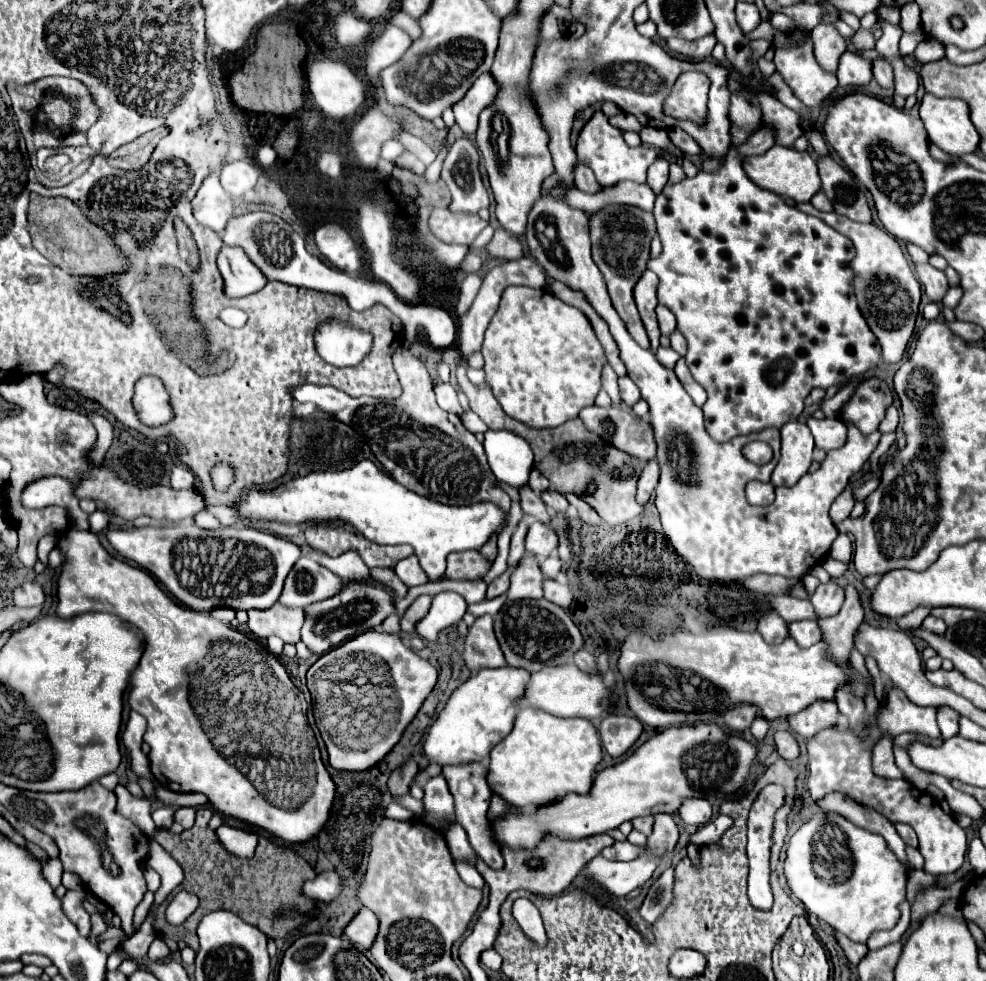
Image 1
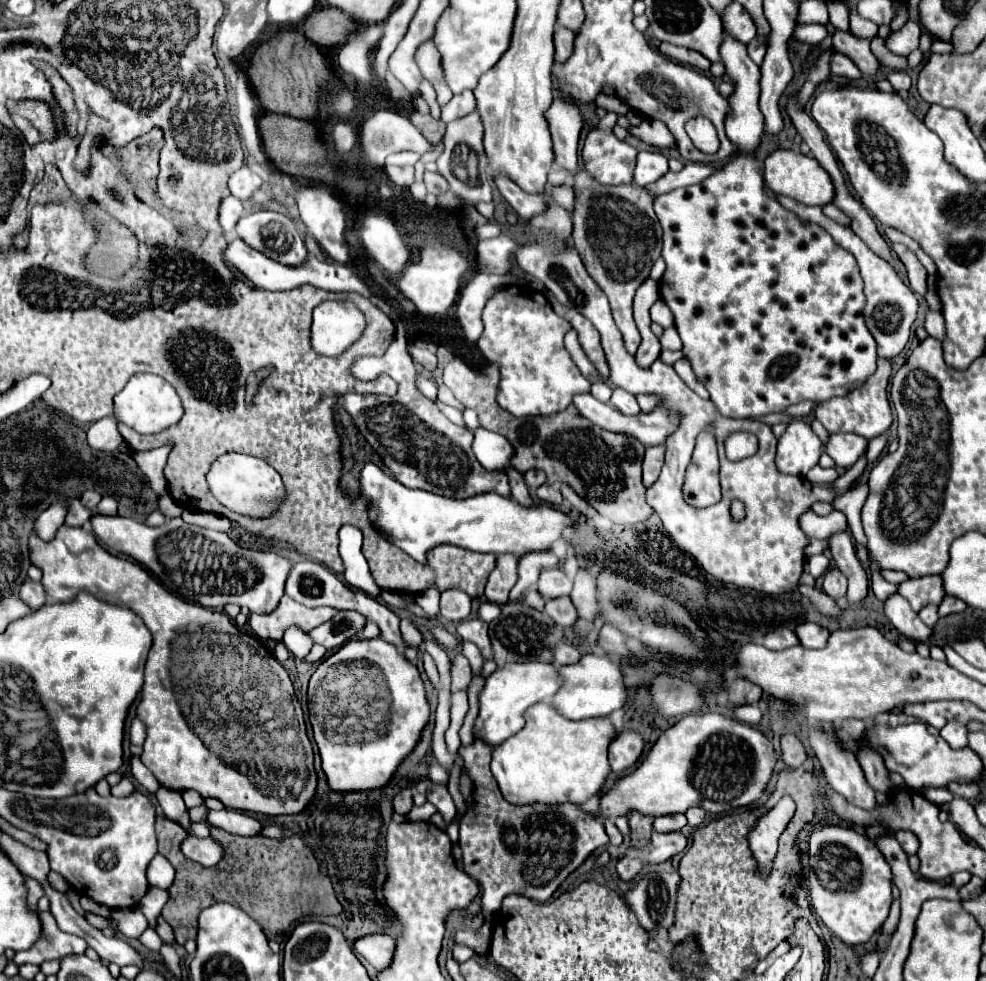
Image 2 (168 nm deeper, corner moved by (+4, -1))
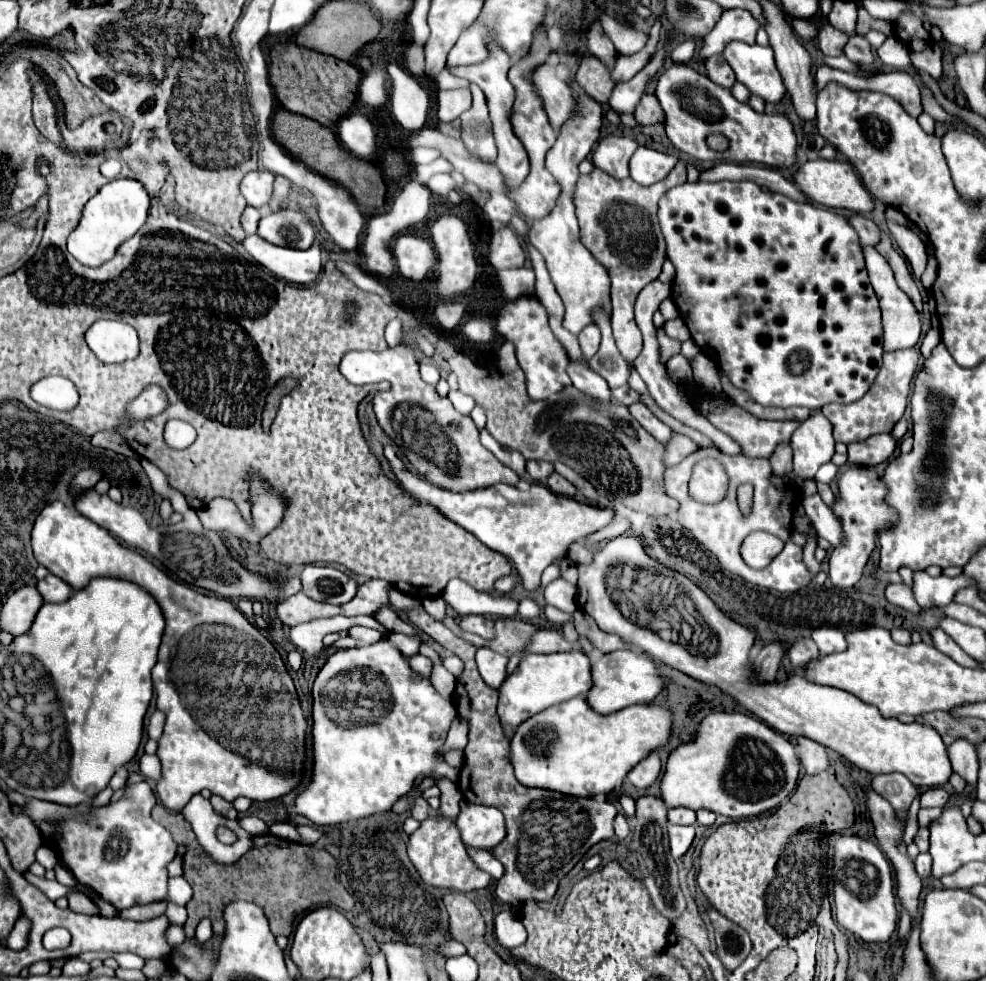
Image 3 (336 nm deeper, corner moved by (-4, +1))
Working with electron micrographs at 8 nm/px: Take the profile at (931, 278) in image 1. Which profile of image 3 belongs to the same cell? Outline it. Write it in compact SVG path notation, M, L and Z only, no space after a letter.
M888 221L888 227L890 227L890 233L894 235L900 251L910 261L914 277L920 279L922 273L926 271L926 265L928 265L928 253L926 253L926 247L924 247L922 239L916 233L912 233L910 229L906 229L902 225L896 225L892 221Z

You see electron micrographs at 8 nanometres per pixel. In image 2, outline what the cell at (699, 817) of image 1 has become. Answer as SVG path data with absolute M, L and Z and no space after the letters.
M692 807L692 809L686 811L686 817L688 817L688 825L696 829L706 821L706 811L700 809L700 807Z

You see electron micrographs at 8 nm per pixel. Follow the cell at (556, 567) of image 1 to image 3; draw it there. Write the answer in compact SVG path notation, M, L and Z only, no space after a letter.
M562 577L554 579L550 585L544 587L544 599L546 599L548 605L554 605L564 613L574 613L578 609L578 605L576 605L576 585L568 583Z

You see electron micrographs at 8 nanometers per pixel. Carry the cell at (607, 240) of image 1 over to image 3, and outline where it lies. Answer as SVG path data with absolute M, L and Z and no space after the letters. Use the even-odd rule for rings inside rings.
M678 161L666 179L650 187L642 187L630 177L624 181L616 181L598 167L594 167L590 175L580 177L576 183L576 217L580 223L580 241L594 255L594 259L600 261L608 271L612 283L610 297L612 297L614 339L620 353L630 363L642 351L642 333L634 321L636 297L644 285L648 285L660 275L662 263L666 259L666 241L658 223L658 201L666 191L682 183L686 183L684 161ZM626 223L634 225L630 227L630 233L622 229L622 225ZM638 225L650 225L650 227L646 227L646 231L640 233Z

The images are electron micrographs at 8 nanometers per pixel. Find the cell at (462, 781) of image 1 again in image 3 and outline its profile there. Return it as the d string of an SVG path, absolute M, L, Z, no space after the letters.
M478 647L476 663L478 663L478 671L480 671L482 679L486 681L486 685L492 689L499 689L502 681L506 679L508 659L500 653L494 653L488 647Z

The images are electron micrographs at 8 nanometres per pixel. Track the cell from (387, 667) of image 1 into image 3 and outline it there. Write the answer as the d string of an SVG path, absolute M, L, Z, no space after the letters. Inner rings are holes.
M388 641L366 647L338 649L320 669L314 689L314 777L312 783L296 797L294 813L308 817L316 825L336 825L376 813L390 811L390 807L412 789L418 775L448 777L456 781L458 769L446 765L436 751L446 739L450 721L456 717L456 707L442 699L428 677L418 675L408 659ZM348 671L348 677L336 677Z

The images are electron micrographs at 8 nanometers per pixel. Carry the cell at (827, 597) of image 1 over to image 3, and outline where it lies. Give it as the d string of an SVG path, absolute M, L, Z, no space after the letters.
M850 467L840 475L838 487L840 487L840 497L836 499L834 513L844 523L844 531L846 531L848 539L846 539L844 547L838 547L832 551L828 575L830 575L832 585L836 585L840 589L850 589L862 577L862 569L874 549L874 541L876 541L878 533L890 525L894 525L896 513L884 503L886 487L884 487L882 477L876 471Z

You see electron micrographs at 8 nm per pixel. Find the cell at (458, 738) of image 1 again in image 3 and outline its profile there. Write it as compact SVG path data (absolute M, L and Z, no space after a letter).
M572 649L568 653L550 653L550 655L526 655L522 663L516 667L512 675L506 677L500 691L498 701L498 717L506 737L516 731L520 723L530 719L532 715L556 705L560 701L568 701L576 695L586 695L590 689L590 659Z

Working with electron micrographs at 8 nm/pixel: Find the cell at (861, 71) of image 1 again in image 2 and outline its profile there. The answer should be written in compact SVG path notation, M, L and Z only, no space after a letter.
M834 53L834 55L832 55L830 69L832 69L832 73L844 75L844 77L848 77L848 79L860 79L860 77L862 77L860 69L856 69L856 63L854 63L850 57L842 55L842 53Z

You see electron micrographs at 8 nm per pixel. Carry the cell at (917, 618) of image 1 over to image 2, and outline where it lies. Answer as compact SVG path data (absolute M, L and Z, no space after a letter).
M928 575L928 577L920 577L920 579L908 579L898 585L898 593L910 601L914 611L920 611L928 603L938 605L944 597L942 577Z

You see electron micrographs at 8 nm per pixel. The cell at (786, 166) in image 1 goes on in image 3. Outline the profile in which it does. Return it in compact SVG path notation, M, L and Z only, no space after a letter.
M814 159L802 163L794 175L792 175L794 185L816 205L832 207L832 209L850 209L852 213L866 213L874 209L874 199L862 185L860 177L856 175L854 167L848 161L826 161L826 159Z

